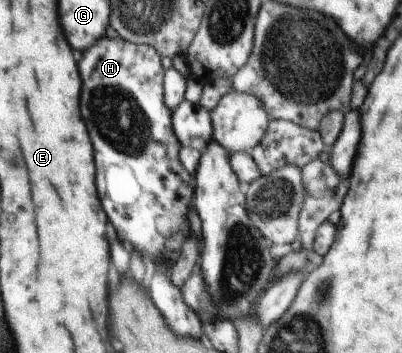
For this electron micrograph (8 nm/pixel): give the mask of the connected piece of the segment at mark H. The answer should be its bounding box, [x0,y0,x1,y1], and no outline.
[78,36,195,267]

